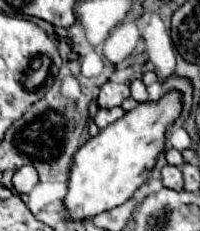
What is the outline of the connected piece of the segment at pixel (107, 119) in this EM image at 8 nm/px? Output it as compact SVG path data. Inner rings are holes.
M114 107L114 109L98 109L98 113L94 117L94 123L102 131L104 127L108 127L110 123L114 123L114 121L118 121L122 117L124 117L124 111L120 107Z

